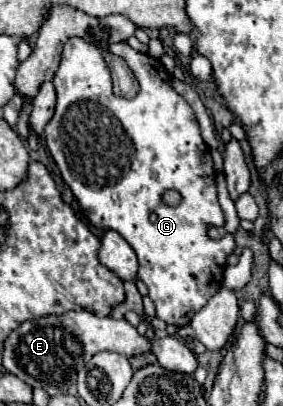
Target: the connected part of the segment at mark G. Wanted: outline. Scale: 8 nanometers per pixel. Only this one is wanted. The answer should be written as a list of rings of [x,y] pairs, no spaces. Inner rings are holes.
[[[70,38],[64,44],[62,60],[54,76],[58,104],[52,120],[44,128],[46,144],[64,182],[88,214],[88,220],[96,228],[112,228],[120,232],[136,250],[140,262],[138,278],[148,286],[148,296],[156,306],[156,316],[166,324],[186,326],[222,286],[226,258],[234,250],[234,236],[226,234],[222,240],[208,238],[208,226],[224,226],[224,214],[216,196],[212,156],[200,136],[194,110],[172,88],[166,70],[156,58],[136,52],[126,42],[112,44],[112,52],[122,56],[132,68],[140,82],[140,92],[134,98],[116,96],[100,50],[82,38]],[[166,190],[176,190],[182,200],[176,206],[164,204],[162,194]]]

